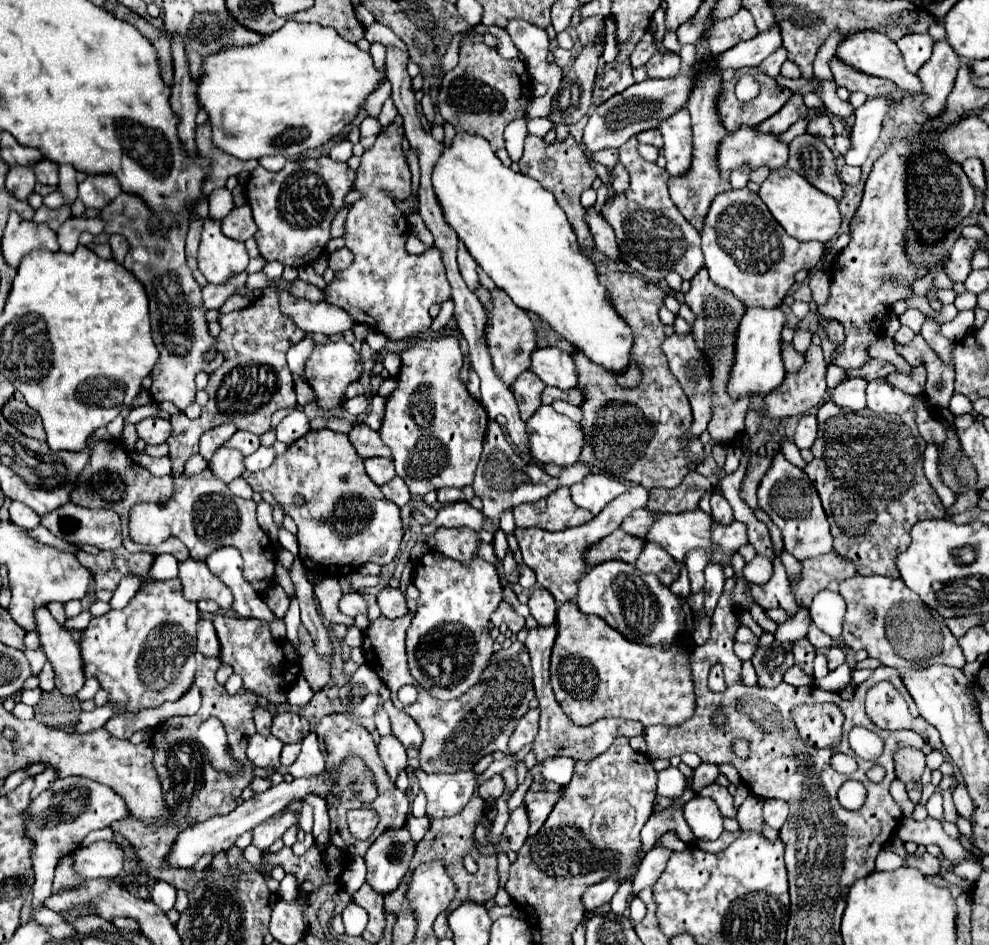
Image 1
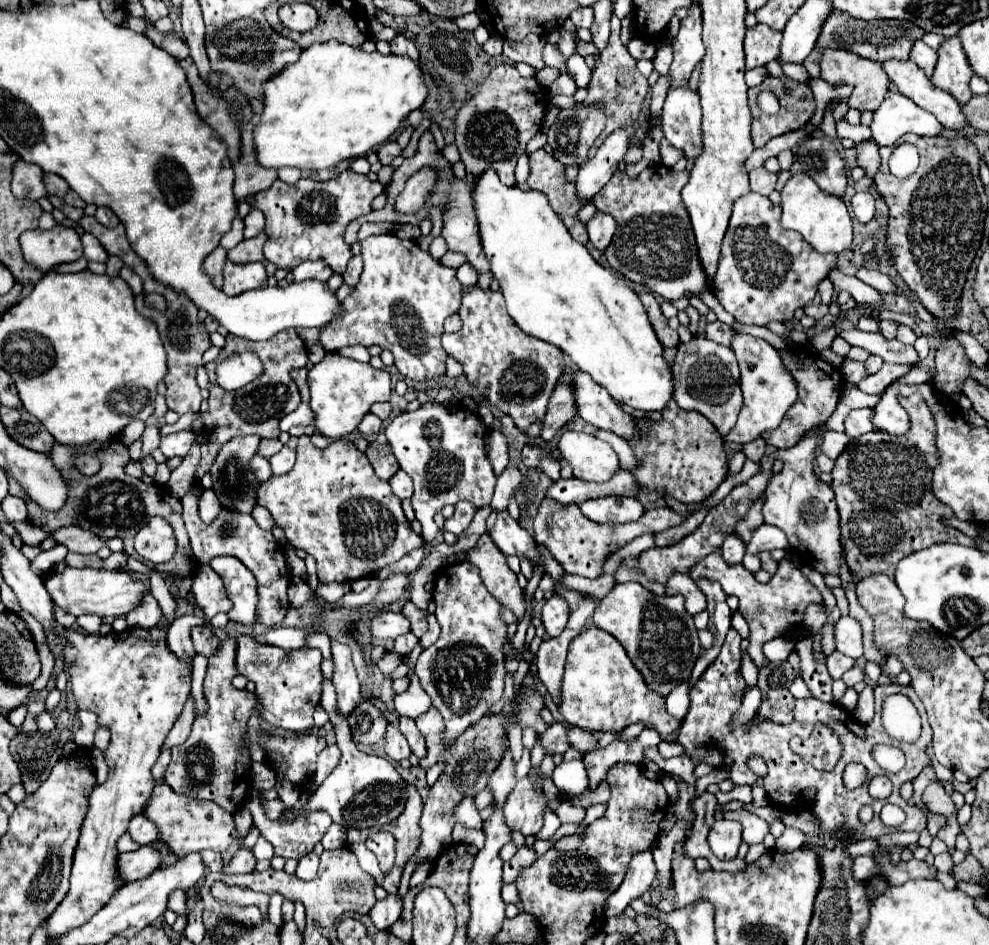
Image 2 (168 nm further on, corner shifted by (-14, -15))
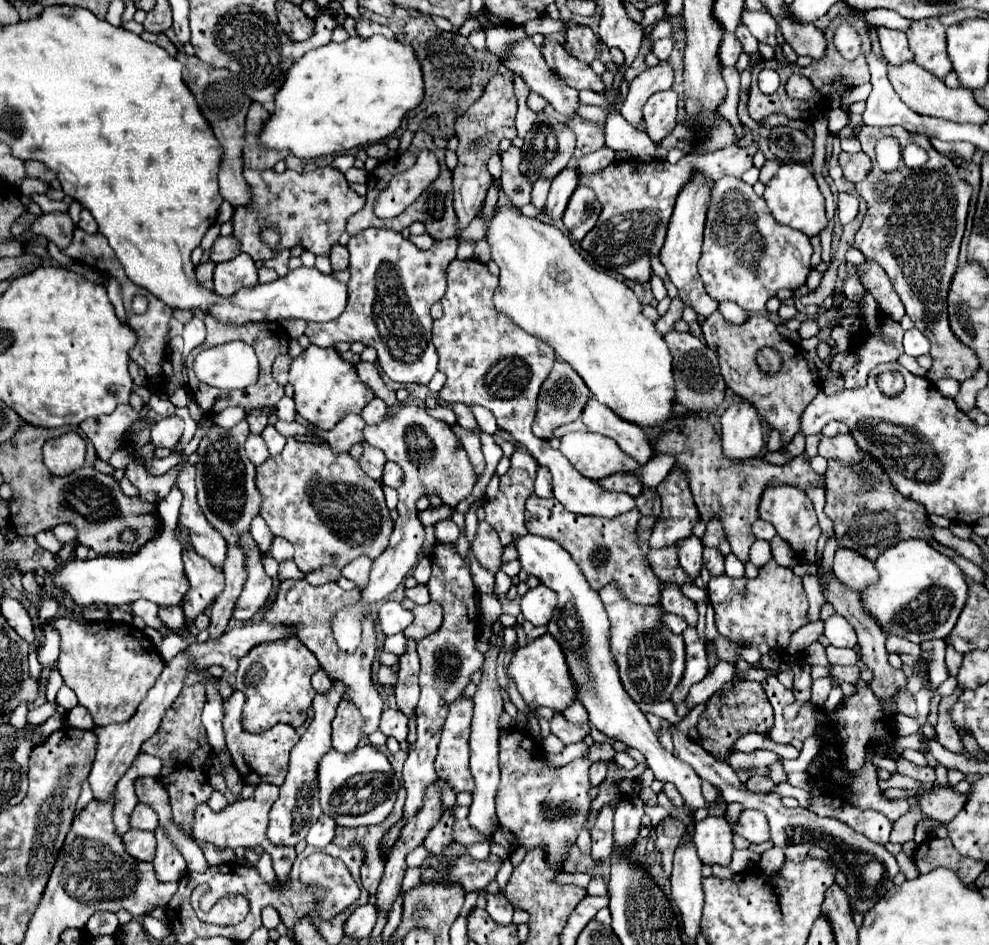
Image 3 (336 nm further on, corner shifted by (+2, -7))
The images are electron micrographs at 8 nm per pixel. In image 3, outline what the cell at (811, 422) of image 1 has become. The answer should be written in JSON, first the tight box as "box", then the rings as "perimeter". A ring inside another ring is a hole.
{"box":[818,433,862,463],"perimeter":[[[850,433],[836,437],[822,435],[818,443],[818,455],[822,455],[824,459],[838,459],[842,463],[858,463],[862,459],[860,449]]]}

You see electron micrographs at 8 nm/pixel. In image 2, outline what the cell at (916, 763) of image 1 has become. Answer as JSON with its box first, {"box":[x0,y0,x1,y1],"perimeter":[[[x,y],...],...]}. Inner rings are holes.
{"box":[922,783,958,817],"perimeter":[[[930,783],[926,789],[924,789],[924,795],[922,795],[922,801],[926,803],[926,807],[934,813],[940,813],[944,817],[950,817],[950,815],[956,815],[958,809],[956,805],[952,803],[950,795],[946,795],[946,791],[940,787],[940,783]]]}

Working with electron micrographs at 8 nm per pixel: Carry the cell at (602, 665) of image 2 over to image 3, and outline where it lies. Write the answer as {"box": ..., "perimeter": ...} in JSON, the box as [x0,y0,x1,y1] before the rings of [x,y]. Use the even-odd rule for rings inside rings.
{"box":[508,633,578,713],"perimeter":[[[550,633],[534,639],[526,647],[520,647],[516,651],[516,655],[512,657],[508,675],[516,681],[516,687],[530,709],[534,709],[538,705],[546,705],[546,707],[554,709],[556,713],[562,713],[570,703],[578,701],[578,687],[570,675],[566,657],[564,657],[558,641]]]}

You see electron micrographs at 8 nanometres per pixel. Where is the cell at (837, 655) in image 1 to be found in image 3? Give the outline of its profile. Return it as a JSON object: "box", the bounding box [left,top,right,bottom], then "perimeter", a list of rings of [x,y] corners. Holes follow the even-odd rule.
{"box":[830,665,860,683],"perimeter":[[[832,665],[830,675],[832,675],[832,679],[836,679],[840,683],[854,683],[860,679],[860,667],[856,667],[856,665],[850,665],[850,667]]]}

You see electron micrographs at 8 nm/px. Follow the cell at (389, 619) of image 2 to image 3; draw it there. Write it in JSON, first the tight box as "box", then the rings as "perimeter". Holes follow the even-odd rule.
{"box":[378,601,412,635],"perimeter":[[[386,601],[378,611],[378,625],[384,635],[396,635],[412,623],[412,613],[396,601]]]}

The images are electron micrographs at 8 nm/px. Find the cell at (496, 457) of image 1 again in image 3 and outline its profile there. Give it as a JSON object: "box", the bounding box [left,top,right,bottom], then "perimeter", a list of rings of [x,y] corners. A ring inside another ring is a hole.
{"box":[596,473,640,497],"perimeter":[[[618,473],[618,475],[608,475],[606,479],[598,479],[596,481],[604,491],[624,491],[632,497],[640,495],[640,481],[636,481],[636,477],[626,475],[626,473]]]}

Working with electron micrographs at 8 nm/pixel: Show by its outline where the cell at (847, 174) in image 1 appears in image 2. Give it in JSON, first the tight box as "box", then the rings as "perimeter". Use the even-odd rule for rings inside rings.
{"box":[852,191,874,225],"perimeter":[[[860,191],[852,197],[852,209],[854,209],[854,215],[856,219],[866,225],[874,219],[874,197],[866,191]]]}

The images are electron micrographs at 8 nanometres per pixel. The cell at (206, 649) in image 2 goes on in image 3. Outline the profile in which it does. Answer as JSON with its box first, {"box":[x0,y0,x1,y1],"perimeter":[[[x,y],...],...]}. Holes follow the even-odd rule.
{"box":[158,605,184,631],"perimeter":[[[178,605],[176,607],[160,607],[158,617],[172,631],[182,631],[184,629],[184,613],[182,613],[182,607],[178,607]]]}

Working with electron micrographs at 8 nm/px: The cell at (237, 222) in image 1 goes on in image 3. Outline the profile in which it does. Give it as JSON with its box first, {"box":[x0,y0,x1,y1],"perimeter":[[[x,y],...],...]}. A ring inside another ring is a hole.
{"box":[210,235,240,263],"perimeter":[[[220,235],[210,249],[210,259],[214,263],[222,263],[236,257],[238,253],[240,253],[240,241],[234,235],[228,235],[228,237]]]}

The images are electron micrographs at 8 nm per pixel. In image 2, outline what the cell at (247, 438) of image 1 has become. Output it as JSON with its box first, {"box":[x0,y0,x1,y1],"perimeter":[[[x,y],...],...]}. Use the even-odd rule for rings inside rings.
{"box":[258,439,282,457],"perimeter":[[[262,439],[262,441],[260,441],[258,455],[262,455],[262,457],[272,457],[272,455],[278,453],[280,449],[282,449],[280,439]]]}

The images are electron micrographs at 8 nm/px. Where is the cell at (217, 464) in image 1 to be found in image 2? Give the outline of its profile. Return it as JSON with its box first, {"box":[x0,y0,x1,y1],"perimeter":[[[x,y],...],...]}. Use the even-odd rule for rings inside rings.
{"box":[250,455,272,481],"perimeter":[[[254,455],[250,461],[250,467],[260,481],[268,481],[272,477],[272,467],[270,467],[268,459],[264,459],[262,455]]]}

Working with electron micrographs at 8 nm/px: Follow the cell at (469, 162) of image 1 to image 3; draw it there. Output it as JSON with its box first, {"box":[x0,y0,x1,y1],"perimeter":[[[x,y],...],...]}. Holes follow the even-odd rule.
{"box":[484,205,674,465],"perimeter":[[[500,205],[494,209],[484,239],[490,245],[492,261],[500,267],[500,283],[494,291],[496,309],[526,333],[548,343],[556,355],[584,379],[592,393],[582,411],[582,421],[588,431],[614,439],[618,447],[634,457],[640,465],[648,463],[654,451],[648,437],[642,429],[638,429],[638,425],[656,427],[672,415],[674,379],[672,357],[664,343],[664,337],[640,313],[638,297],[622,281],[590,267],[590,263],[584,261],[574,249],[568,235],[564,235],[560,229],[540,219],[524,217],[514,205]]]}

